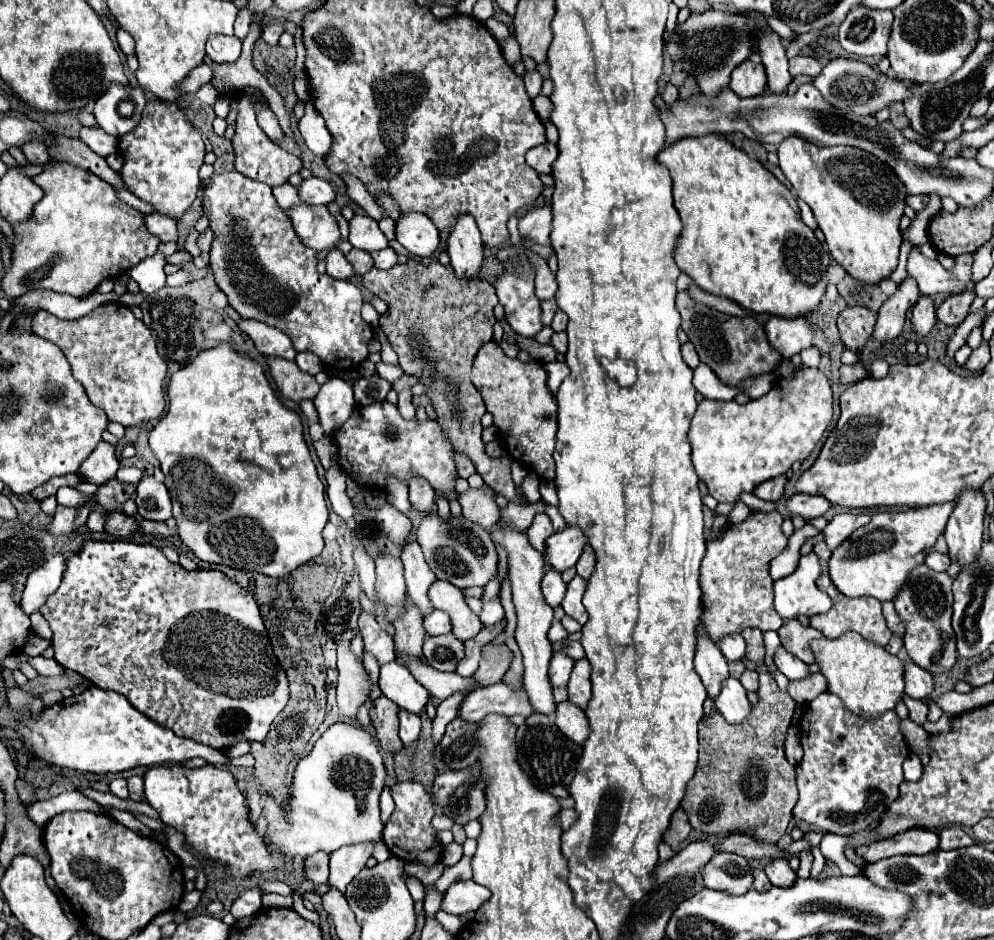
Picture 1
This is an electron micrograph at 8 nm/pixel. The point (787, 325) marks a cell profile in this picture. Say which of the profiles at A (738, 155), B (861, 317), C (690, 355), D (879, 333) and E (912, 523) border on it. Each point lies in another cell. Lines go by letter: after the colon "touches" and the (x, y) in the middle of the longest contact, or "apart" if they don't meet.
A: touches (788, 318)
B: apart
C: apart
D: apart
E: apart

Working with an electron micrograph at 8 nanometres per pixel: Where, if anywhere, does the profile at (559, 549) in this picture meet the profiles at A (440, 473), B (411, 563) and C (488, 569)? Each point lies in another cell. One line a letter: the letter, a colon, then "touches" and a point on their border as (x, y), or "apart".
A: apart
B: apart
C: apart

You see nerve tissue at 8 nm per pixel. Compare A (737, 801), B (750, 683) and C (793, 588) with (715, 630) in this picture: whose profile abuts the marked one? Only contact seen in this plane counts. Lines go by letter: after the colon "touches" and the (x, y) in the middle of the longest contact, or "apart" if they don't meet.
A: touches (751, 627)
B: apart
C: touches (773, 603)

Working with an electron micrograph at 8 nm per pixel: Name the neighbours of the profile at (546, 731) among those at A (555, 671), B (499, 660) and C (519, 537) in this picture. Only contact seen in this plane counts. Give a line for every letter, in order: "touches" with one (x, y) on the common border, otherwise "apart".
A: apart
B: apart
C: touches (543, 714)

